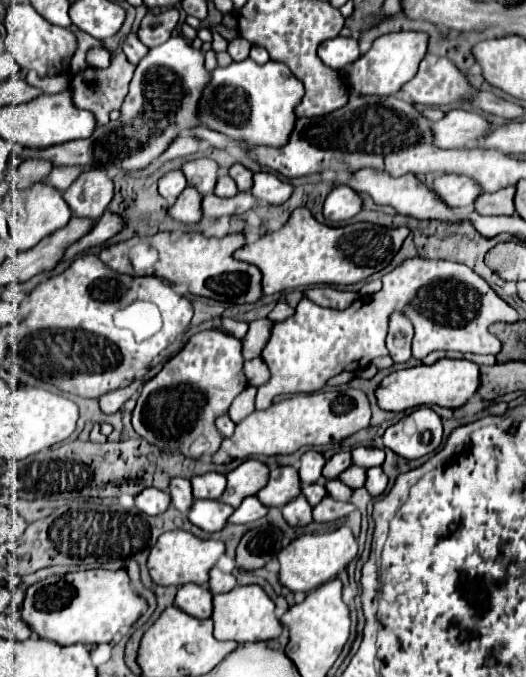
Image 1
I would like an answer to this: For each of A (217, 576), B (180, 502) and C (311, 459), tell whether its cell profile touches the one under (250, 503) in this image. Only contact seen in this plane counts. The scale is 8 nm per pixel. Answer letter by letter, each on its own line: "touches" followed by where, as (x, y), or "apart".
A: apart
B: apart
C: apart

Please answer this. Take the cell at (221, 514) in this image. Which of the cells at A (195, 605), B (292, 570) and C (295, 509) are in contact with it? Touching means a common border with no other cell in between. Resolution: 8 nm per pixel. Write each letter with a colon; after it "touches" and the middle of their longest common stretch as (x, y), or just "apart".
A: apart
B: apart
C: apart

